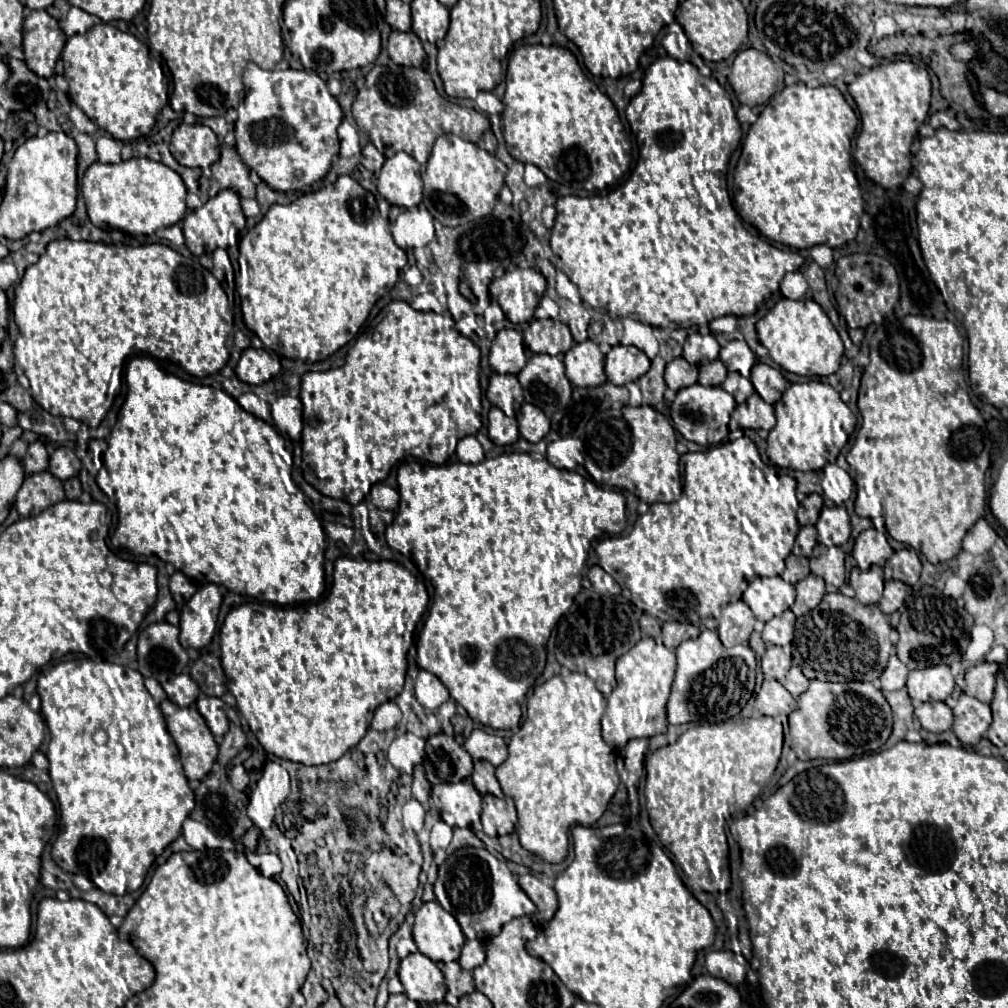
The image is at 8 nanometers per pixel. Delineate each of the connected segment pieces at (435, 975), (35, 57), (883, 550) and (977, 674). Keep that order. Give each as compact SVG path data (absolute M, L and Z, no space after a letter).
M416 952L400 962L398 970L404 994L420 1004L440 1004L446 996L446 980L442 970L428 956Z
M46 10L30 12L24 20L24 56L26 66L40 78L54 76L54 66L66 44L58 20L46 14Z
M874 528L864 530L854 544L854 552L852 556L858 562L860 570L868 570L870 566L884 566L886 560L894 554L894 550L890 548L886 536Z
M982 662L972 666L966 672L966 688L964 692L968 696L978 698L984 704L990 704L994 698L994 686L996 686L996 672L998 672L998 664L990 664L990 662Z

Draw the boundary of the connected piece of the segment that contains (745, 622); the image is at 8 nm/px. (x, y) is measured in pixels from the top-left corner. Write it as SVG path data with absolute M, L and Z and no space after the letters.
M742 600L728 604L722 610L722 618L720 618L720 626L718 626L718 634L720 640L726 648L732 648L736 644L746 644L752 630L754 630L754 614L748 608L748 604L744 604Z

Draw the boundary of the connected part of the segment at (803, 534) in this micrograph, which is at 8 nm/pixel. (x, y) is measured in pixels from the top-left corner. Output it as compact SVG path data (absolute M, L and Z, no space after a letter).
M802 526L802 528L800 528L800 534L798 534L798 538L796 538L796 542L800 544L802 554L804 554L804 556L810 556L810 554L812 554L812 548L814 548L816 542L818 542L816 526Z

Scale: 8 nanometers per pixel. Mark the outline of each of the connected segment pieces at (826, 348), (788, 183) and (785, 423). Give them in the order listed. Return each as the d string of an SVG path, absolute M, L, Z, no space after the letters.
M782 298L764 318L756 322L758 338L768 348L770 358L784 370L798 376L830 376L840 368L844 354L842 340L826 312L814 300Z
M792 84L792 86L786 86L780 94L772 96L770 102L766 104L766 108L762 110L762 114L758 116L758 120L748 130L748 136L746 136L746 140L742 144L742 154L740 154L734 174L733 200L736 202L736 210L742 216L742 220L746 220L748 224L756 226L760 230L760 234L766 236L768 240L780 242L780 244L786 244L786 246L798 248L798 250L810 248L810 246L816 246L816 244L826 244L830 248L836 248L836 246L846 244L848 240L854 240L856 232L860 228L860 216L864 214L862 190L856 174L852 170L853 159L850 140L852 140L852 134L856 132L856 126L858 126L858 118L856 118L852 106L844 100L842 92L838 88L834 88L834 86L808 88L806 84Z
M818 380L792 384L774 404L774 410L778 422L766 438L766 452L770 462L778 468L822 470L828 462L836 462L836 456L856 428L856 416L842 402L840 394L830 384Z

